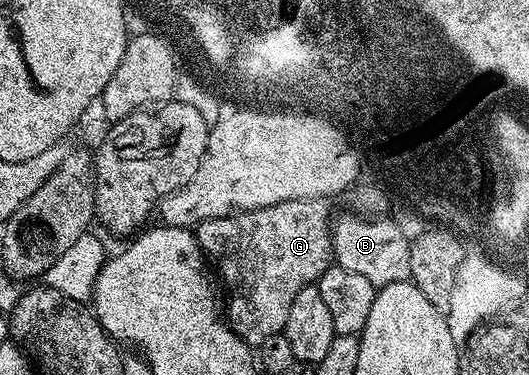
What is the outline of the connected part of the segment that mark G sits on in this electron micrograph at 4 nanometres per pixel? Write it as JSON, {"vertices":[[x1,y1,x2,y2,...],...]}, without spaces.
{"vertices":[[296,199,254,211,239,211,236,215,208,219,197,224,195,234,201,254,212,266,213,263,217,266,229,290,227,322,250,349,263,345,267,337,284,332,291,305,299,295,299,289,314,286,321,274,334,262,329,205,329,199]]}

